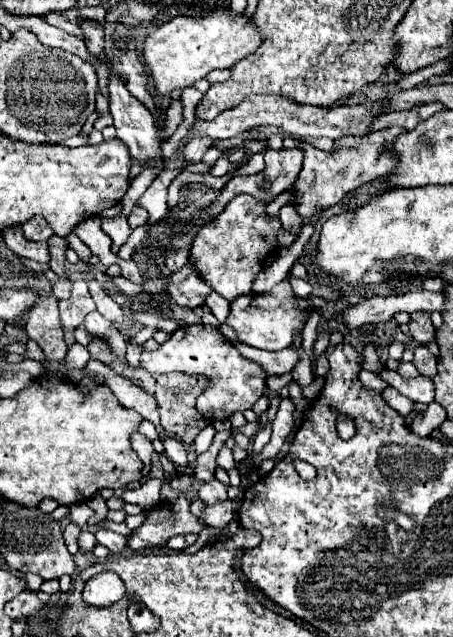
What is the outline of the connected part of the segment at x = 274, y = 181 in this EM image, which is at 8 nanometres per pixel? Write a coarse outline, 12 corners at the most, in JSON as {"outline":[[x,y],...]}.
{"outline":[[267,149],[257,197],[293,187],[303,149]]}

